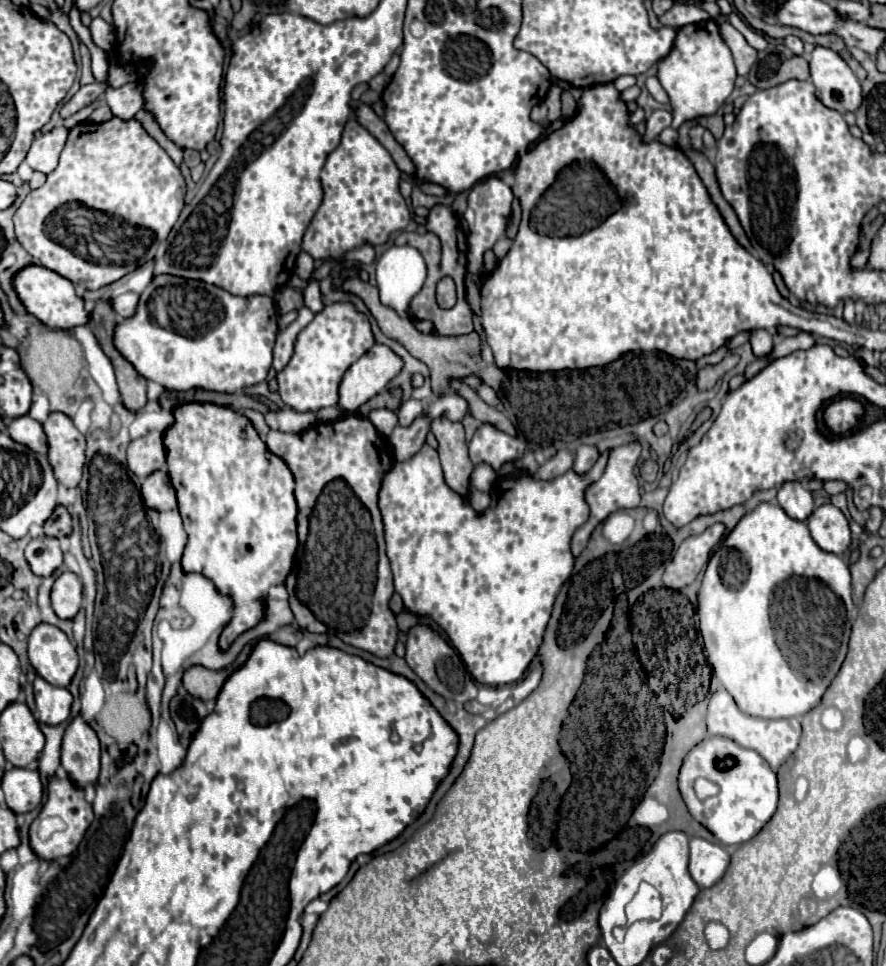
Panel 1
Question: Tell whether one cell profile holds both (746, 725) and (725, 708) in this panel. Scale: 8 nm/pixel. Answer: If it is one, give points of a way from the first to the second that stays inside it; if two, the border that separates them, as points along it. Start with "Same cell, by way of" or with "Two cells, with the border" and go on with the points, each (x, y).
Same cell, by way of (736, 719)

